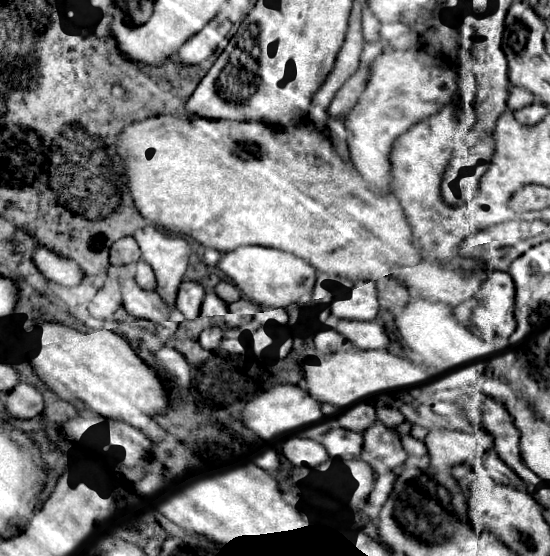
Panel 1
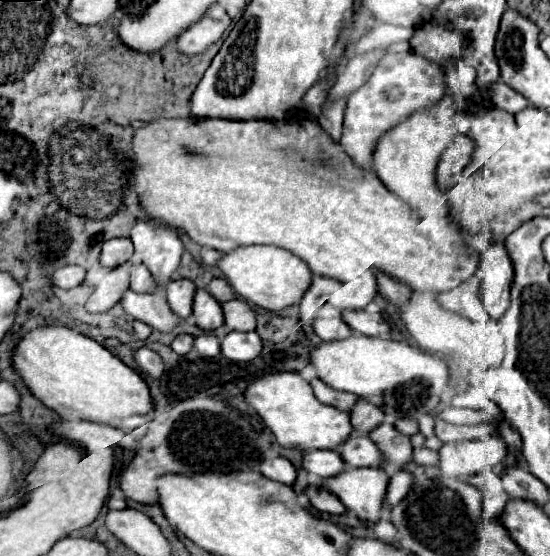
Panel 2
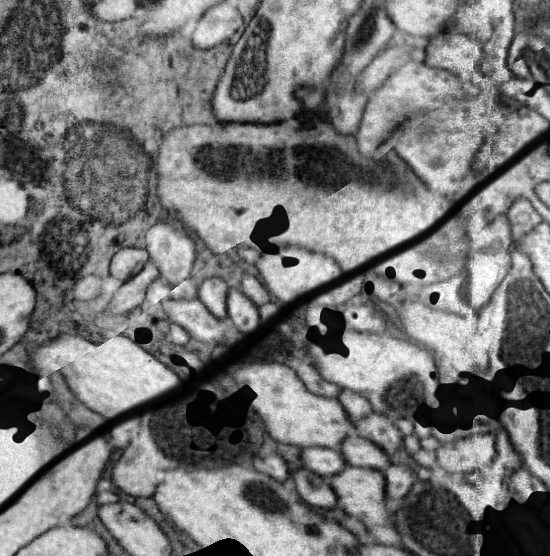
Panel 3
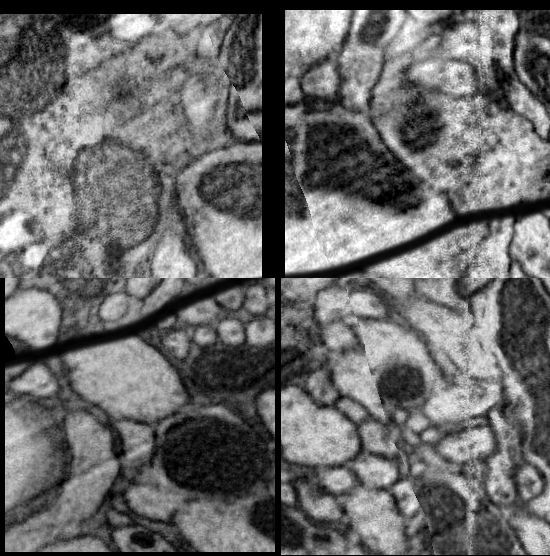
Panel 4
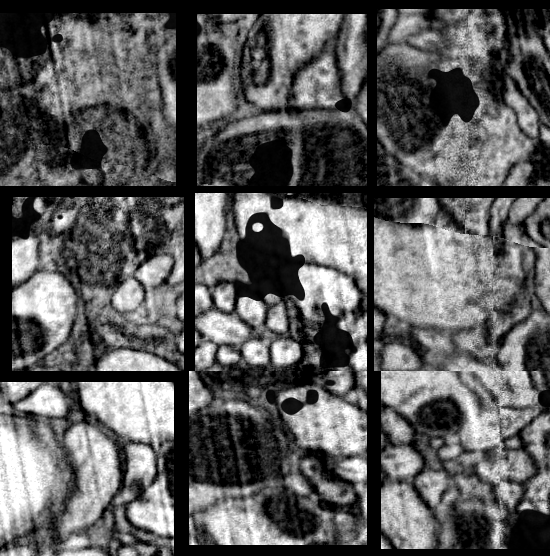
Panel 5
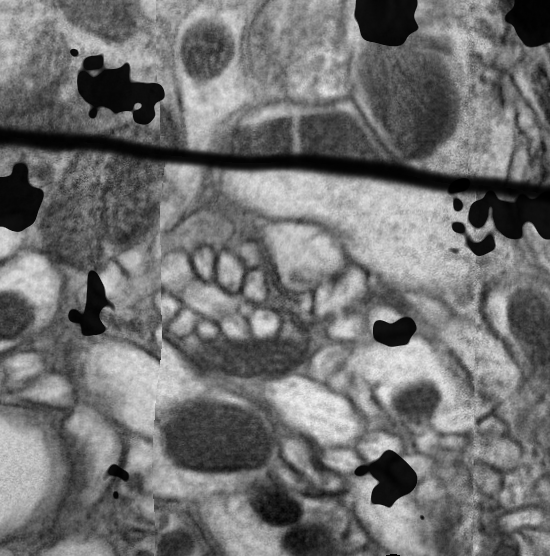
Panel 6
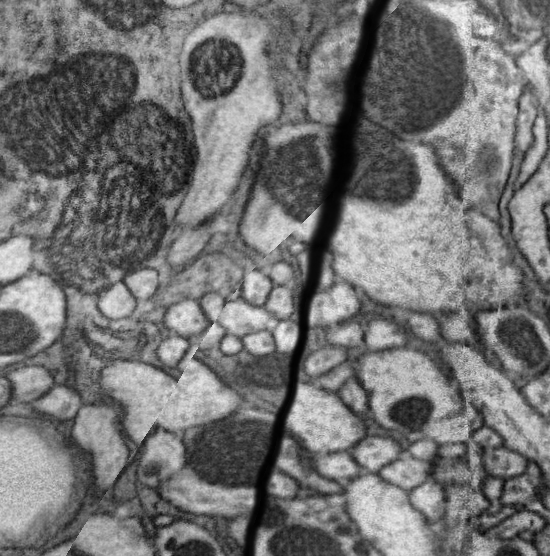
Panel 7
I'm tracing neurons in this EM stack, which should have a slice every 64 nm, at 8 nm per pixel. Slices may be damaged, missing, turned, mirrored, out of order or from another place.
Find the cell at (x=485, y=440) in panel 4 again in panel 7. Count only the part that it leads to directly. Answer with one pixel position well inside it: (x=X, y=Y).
(x=500, y=463)

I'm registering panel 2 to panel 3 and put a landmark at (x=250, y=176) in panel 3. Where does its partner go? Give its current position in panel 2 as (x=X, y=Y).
(x=240, y=170)

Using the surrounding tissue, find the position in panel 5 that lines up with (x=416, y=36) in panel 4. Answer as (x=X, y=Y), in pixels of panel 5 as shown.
(x=405, y=35)

